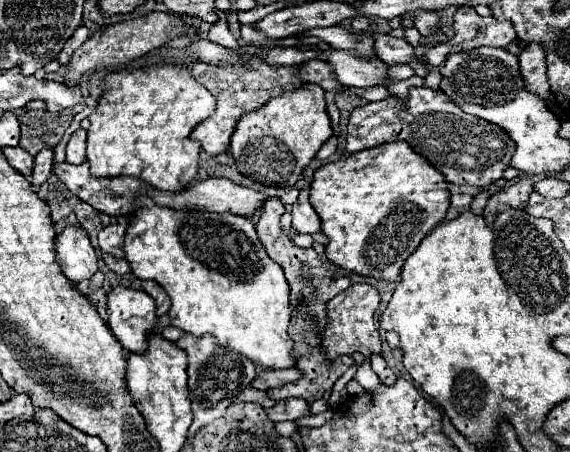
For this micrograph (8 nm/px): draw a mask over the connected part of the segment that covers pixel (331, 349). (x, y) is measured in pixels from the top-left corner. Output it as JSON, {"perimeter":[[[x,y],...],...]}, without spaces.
{"perimeter":[[[352,284],[344,292],[340,292],[340,296],[334,296],[328,302],[326,308],[330,314],[330,322],[324,330],[324,350],[330,358],[336,358],[340,354],[354,354],[360,346],[366,346],[370,352],[376,354],[380,352],[382,342],[378,336],[378,328],[374,326],[374,312],[378,310],[378,304],[380,296],[370,284]]]}

